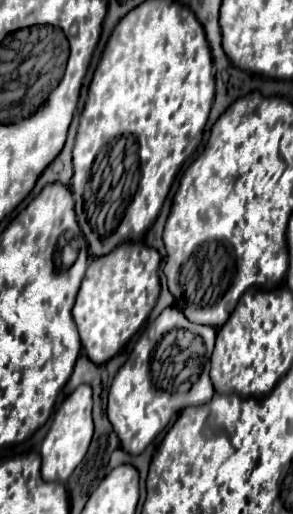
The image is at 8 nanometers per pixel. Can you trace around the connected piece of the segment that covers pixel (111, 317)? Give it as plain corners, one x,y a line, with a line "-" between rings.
124,243
112,255
94,259
88,265
74,305
74,321
88,359
96,365
110,361
132,339
152,313
160,295
160,255
146,243

